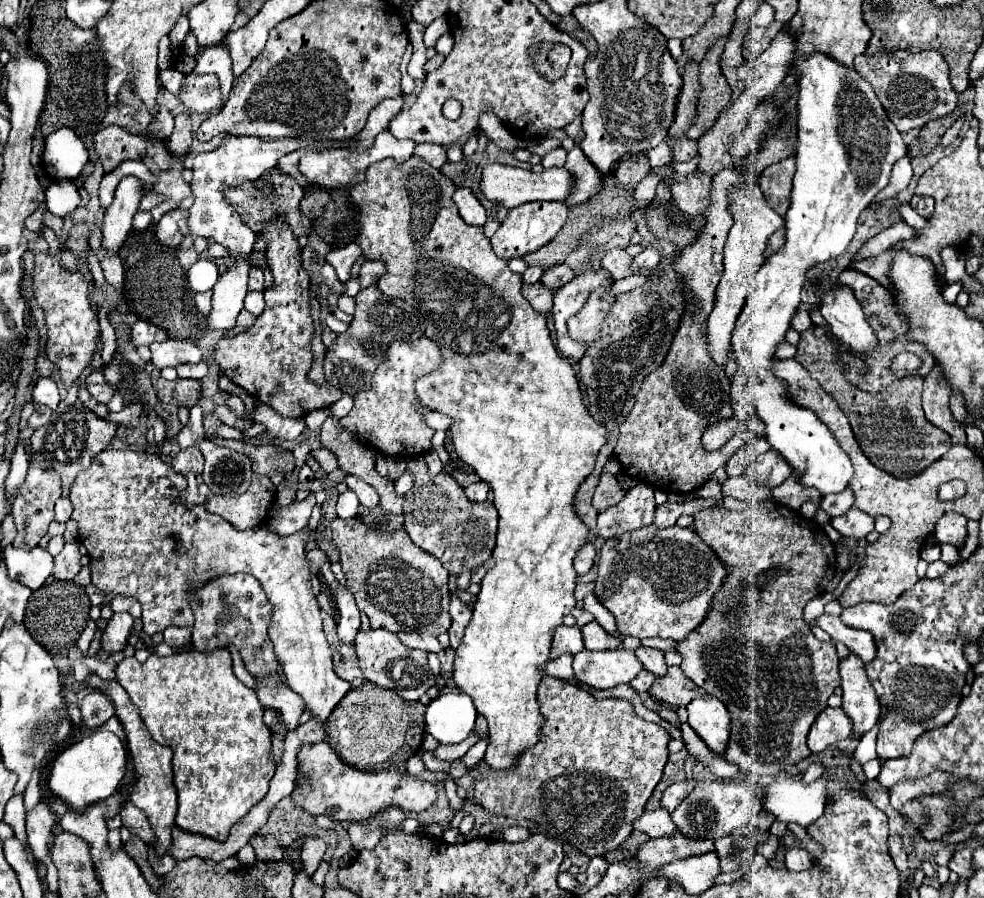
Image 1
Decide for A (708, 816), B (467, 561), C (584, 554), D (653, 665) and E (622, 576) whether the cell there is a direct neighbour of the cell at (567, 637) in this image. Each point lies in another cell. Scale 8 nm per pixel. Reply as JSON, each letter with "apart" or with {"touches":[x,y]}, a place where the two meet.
{"A":"apart","B":"apart","C":"apart","D":"apart","E":"apart"}

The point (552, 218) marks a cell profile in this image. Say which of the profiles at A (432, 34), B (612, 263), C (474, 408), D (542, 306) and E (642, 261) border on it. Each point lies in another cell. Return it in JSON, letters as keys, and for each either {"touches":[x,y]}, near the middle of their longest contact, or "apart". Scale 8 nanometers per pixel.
{"A":"apart","B":"apart","C":{"touches":[494,252]},"D":"apart","E":"apart"}

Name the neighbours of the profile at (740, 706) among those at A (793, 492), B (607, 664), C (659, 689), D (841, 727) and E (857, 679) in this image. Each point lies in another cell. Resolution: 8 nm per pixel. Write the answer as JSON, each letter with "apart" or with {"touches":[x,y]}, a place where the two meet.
{"A":{"touches":[784,505]},"B":"apart","C":{"touches":[691,680]},"D":{"touches":[810,728]},"E":{"touches":[838,672]}}

